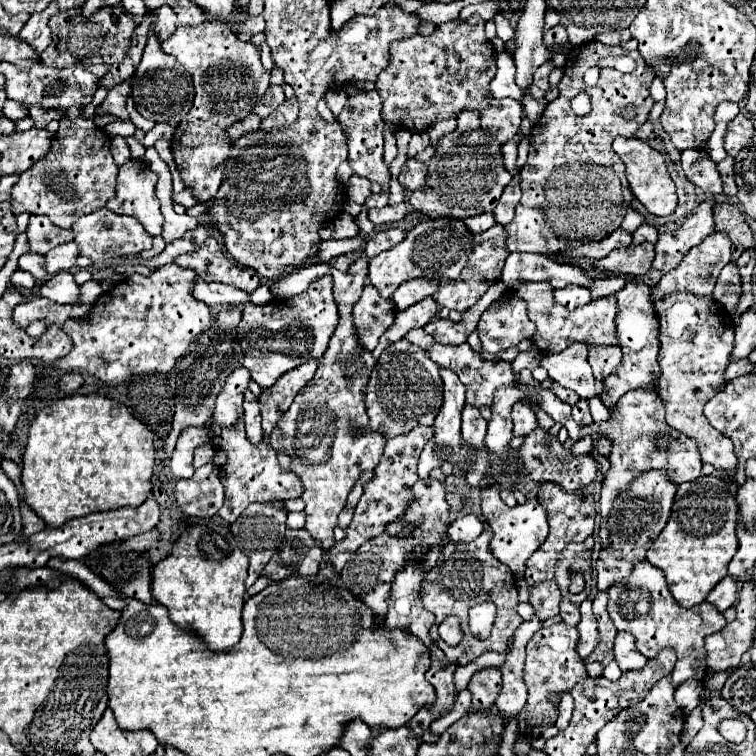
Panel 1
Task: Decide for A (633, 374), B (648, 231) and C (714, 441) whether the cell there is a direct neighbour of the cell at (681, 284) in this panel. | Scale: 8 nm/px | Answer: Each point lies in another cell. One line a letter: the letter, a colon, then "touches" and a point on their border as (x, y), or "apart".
A: touches (650, 295)
B: apart
C: touches (684, 291)

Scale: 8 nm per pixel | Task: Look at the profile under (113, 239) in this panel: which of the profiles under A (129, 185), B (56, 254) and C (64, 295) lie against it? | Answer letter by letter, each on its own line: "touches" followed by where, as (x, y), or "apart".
A: touches (134, 219)
B: touches (77, 246)
C: apart

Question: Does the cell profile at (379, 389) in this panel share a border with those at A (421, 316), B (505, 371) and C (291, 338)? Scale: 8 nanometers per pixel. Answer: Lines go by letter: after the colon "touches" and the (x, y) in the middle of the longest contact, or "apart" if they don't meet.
A: touches (388, 346)
B: touches (431, 358)
C: apart

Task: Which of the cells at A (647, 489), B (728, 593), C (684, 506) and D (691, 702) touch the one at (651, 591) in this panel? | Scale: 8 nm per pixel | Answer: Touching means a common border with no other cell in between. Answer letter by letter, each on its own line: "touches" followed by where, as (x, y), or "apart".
A: touches (628, 576)
B: touches (714, 606)
C: touches (669, 587)
D: touches (687, 680)

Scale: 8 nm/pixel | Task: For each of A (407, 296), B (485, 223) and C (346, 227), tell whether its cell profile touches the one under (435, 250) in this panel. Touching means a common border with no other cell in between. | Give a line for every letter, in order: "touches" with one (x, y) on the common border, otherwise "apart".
A: touches (413, 278)
B: touches (467, 227)
C: apart

